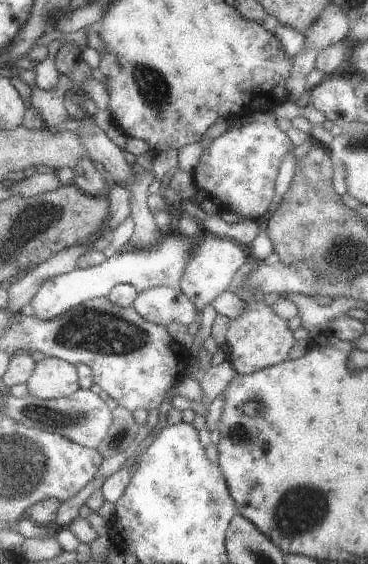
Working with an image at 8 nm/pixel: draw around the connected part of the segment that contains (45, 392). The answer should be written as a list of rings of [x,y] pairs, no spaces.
[[[56,357],[35,362],[25,386],[28,395],[39,399],[67,397],[79,388],[75,366]]]

